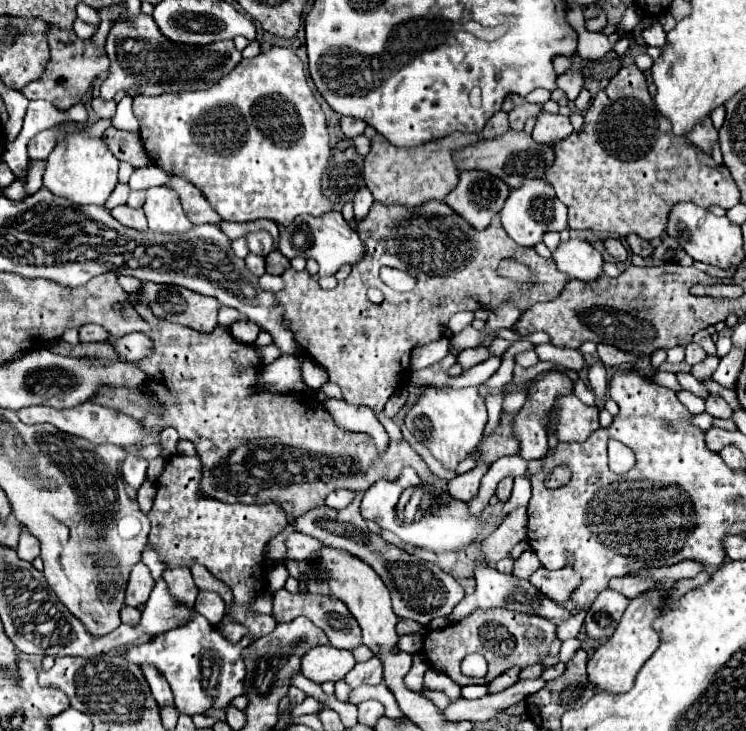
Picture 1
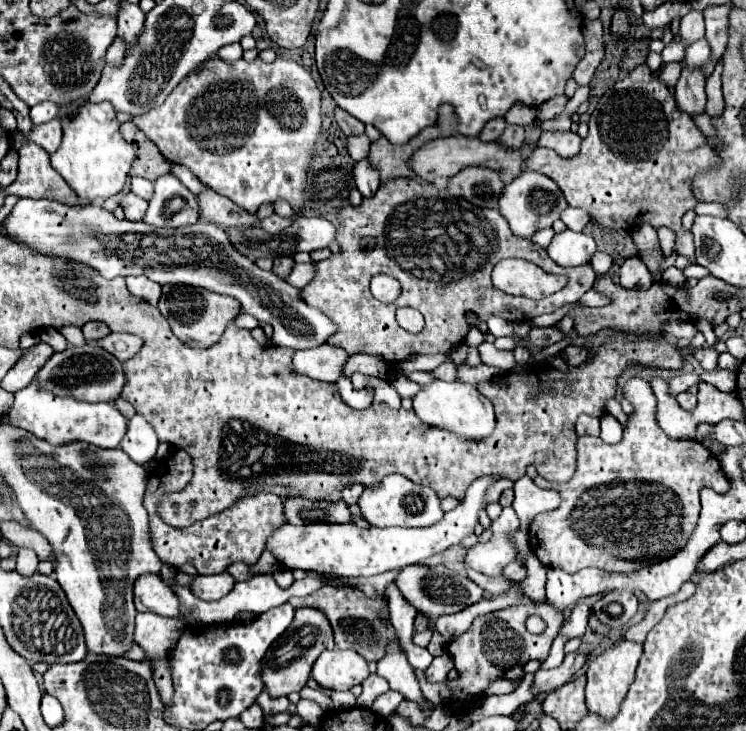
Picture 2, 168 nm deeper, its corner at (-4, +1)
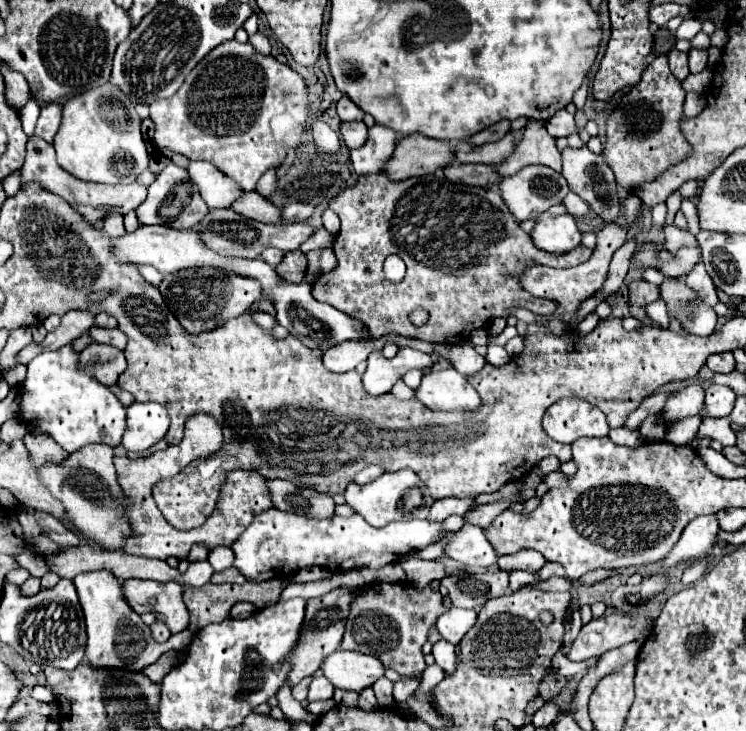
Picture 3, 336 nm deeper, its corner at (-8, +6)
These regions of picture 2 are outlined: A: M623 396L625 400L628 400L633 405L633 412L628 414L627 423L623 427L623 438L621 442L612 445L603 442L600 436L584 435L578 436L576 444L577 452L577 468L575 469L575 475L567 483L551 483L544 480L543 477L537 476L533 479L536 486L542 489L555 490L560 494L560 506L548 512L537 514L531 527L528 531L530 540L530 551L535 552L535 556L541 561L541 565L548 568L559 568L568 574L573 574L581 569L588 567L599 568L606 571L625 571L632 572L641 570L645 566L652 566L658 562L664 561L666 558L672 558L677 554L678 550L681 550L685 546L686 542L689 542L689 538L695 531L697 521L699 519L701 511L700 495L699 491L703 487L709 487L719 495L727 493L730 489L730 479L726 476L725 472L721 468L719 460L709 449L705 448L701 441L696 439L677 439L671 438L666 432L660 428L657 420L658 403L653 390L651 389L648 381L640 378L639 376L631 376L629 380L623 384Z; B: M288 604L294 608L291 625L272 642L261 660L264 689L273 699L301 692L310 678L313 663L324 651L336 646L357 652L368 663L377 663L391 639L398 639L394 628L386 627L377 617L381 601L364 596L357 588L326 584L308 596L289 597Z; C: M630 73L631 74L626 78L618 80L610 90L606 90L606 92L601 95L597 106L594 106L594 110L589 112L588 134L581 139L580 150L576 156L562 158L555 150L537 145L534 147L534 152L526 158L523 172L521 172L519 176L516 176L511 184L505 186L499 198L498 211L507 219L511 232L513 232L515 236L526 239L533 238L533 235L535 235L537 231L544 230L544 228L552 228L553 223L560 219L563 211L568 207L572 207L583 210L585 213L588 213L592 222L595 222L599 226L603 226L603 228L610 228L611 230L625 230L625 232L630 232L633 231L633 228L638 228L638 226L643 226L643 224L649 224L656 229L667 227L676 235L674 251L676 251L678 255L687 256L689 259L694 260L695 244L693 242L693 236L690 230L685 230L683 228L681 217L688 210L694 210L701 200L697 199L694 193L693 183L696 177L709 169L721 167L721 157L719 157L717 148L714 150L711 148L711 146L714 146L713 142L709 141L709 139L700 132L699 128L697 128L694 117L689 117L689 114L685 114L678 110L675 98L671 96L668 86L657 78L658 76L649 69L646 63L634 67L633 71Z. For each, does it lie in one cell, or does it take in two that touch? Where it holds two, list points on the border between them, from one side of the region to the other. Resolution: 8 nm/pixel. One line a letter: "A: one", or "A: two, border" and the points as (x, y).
A: one
B: two, border (294, 609), (304, 606), (317, 609), (328, 621), (333, 632), (333, 643), (335, 645)
C: two, border (525, 168), (539, 171), (549, 177), (559, 188), (569, 206)

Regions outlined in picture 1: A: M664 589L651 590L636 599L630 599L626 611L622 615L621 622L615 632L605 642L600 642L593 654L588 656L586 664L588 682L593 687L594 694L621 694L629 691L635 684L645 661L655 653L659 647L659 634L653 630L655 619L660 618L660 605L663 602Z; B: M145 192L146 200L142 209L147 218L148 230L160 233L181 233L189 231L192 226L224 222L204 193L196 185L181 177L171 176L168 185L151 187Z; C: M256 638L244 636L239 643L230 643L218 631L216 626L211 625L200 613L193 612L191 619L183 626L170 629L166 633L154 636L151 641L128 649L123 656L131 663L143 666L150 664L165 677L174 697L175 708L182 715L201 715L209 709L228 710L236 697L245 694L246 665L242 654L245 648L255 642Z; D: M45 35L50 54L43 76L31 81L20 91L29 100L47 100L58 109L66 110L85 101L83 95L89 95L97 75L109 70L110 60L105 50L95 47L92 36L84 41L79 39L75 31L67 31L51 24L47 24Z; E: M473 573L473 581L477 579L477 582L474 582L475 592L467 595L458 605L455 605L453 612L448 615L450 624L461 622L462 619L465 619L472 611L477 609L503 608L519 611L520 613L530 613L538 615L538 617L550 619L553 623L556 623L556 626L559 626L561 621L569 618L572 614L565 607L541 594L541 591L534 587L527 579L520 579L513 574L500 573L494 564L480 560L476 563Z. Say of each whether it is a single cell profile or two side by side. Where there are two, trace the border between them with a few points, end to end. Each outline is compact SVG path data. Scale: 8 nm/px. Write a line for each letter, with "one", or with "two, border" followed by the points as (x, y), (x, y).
A: one
B: two, border (167, 185), (178, 195), (180, 205), (192, 225)
C: one
D: one
E: one

